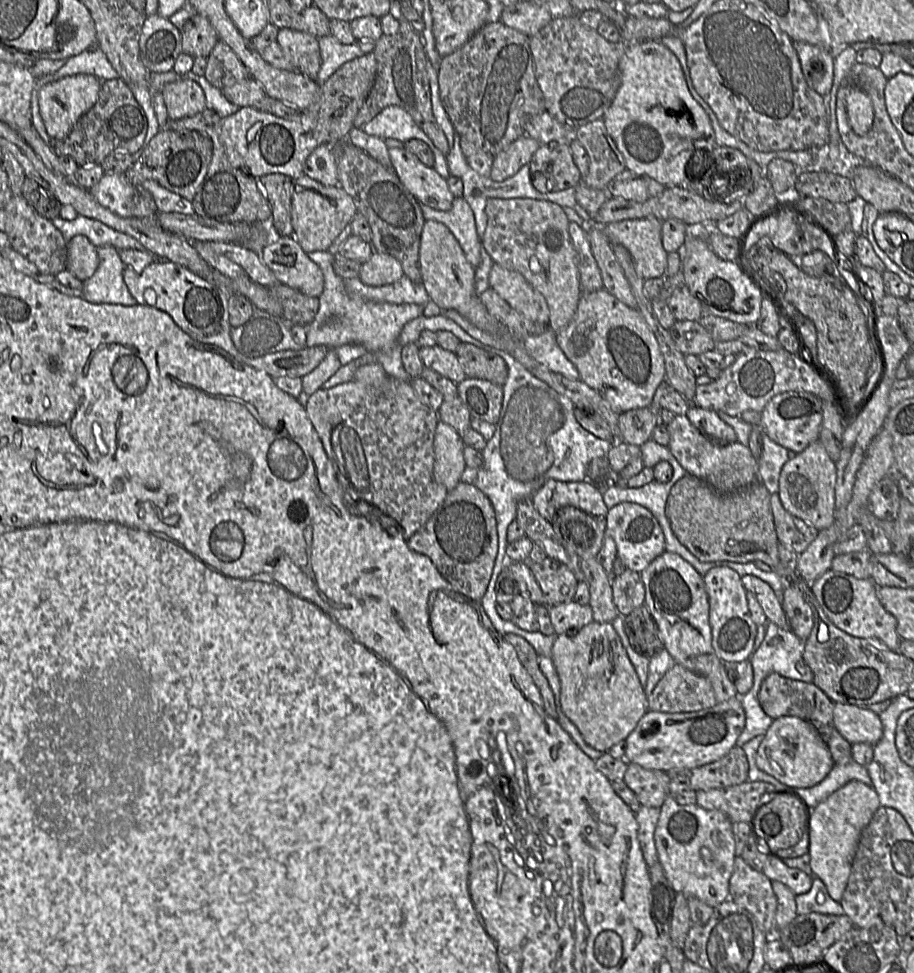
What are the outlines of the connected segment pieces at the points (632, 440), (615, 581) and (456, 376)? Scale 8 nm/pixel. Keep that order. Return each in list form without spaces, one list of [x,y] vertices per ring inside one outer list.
[[[649,407],[637,408],[619,414],[620,442],[641,446],[648,441],[657,424]]]
[[[625,569],[618,576],[611,576],[613,602],[621,615],[628,615],[644,605],[645,588],[640,573]]]
[[[438,345],[425,346],[420,347],[419,356],[424,367],[437,372],[455,384],[467,378],[454,352],[444,350]]]

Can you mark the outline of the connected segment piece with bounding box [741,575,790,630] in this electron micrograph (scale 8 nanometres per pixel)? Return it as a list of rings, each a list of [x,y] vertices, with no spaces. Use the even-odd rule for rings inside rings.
[[[753,575],[741,576],[745,589],[752,592],[761,605],[767,619],[784,630],[790,630],[780,596],[768,583]]]

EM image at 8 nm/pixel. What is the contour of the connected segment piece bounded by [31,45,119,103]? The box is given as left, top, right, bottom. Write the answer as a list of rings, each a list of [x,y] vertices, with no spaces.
[[[95,45],[94,49],[85,50],[67,59],[67,62],[53,74],[36,79],[31,94],[31,103],[38,103],[38,93],[43,86],[76,74],[90,74],[104,81],[119,78],[105,53]]]

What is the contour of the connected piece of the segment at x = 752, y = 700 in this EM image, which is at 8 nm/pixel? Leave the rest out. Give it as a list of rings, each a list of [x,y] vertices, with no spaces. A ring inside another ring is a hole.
[[[753,679],[751,689],[747,693],[739,695],[745,712],[745,727],[736,741],[736,745],[740,748],[754,737],[764,735],[773,722],[773,719],[761,707],[758,692],[755,679]]]

